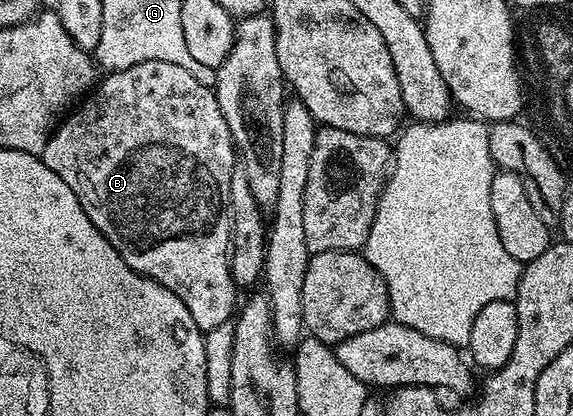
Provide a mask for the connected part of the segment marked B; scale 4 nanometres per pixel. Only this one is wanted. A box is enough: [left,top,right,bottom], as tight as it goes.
[42,60,238,332]

